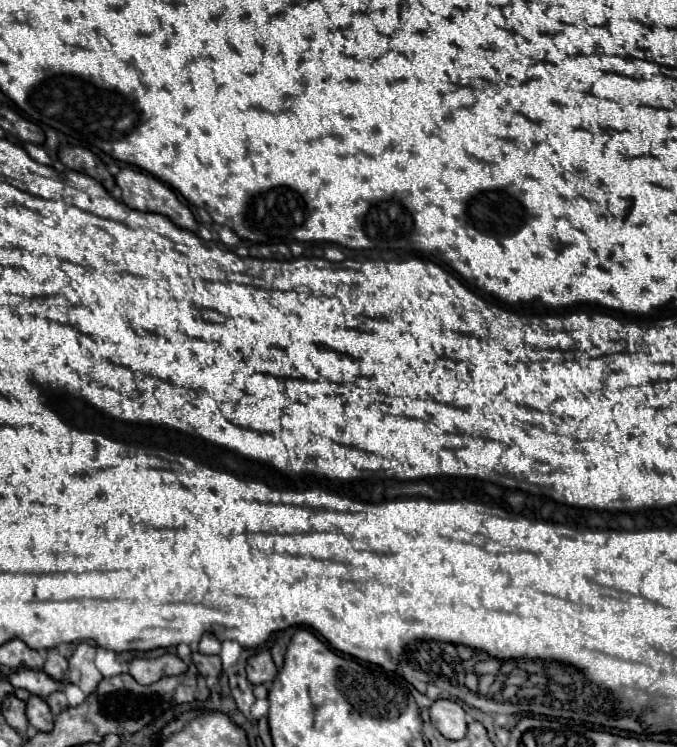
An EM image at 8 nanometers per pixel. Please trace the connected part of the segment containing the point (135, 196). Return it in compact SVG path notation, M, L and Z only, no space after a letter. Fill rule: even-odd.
M122 168L116 176L116 184L122 188L122 202L134 210L166 214L174 224L194 230L198 234L198 222L186 204L182 204L176 192L152 174L134 168Z

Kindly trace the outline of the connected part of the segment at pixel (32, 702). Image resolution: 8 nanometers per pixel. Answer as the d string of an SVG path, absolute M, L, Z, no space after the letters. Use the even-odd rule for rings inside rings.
M34 694L26 702L26 716L28 716L28 722L36 726L36 730L50 730L52 720L54 720L48 702Z

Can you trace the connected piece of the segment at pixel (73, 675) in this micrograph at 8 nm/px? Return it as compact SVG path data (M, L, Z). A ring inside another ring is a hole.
M80 642L70 658L70 668L68 668L70 682L80 686L86 694L94 692L98 682L102 680L102 674L94 664L94 656L96 648L92 648L88 642Z

